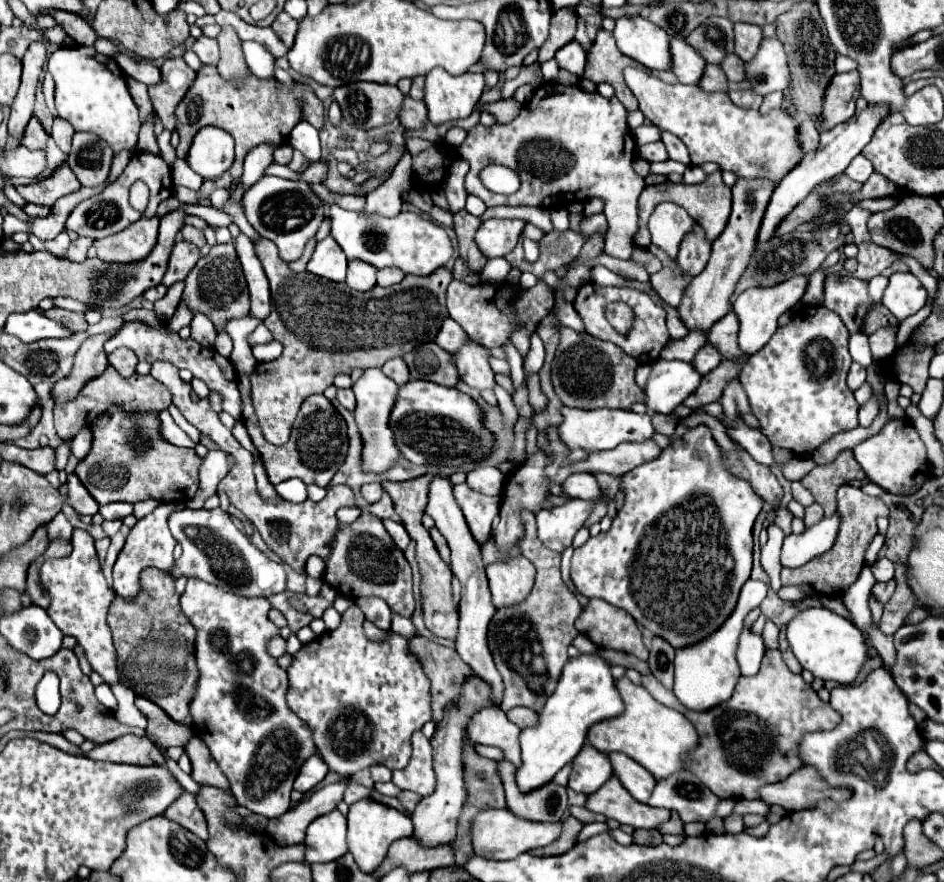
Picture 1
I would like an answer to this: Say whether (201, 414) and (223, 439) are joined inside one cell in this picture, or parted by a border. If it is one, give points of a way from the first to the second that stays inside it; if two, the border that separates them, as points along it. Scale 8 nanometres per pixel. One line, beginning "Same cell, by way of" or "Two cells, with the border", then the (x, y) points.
Same cell, by way of (214, 425)

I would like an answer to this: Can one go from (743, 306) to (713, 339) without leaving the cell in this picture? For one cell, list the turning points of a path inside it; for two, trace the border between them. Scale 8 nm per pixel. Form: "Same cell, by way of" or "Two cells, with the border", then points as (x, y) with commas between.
Two cells, with the border (731, 310), (736, 314), (736, 317), (739, 321), (739, 331), (737, 332), (737, 346), (739, 346), (739, 348), (743, 351), (743, 354)

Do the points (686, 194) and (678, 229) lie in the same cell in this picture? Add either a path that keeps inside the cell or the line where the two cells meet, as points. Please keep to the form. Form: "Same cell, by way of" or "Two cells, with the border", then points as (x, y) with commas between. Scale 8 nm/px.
Two cells, with the border (651, 243), (651, 235), (649, 234), (647, 224), (650, 215), (660, 203), (672, 202), (680, 205), (695, 220), (695, 224)

